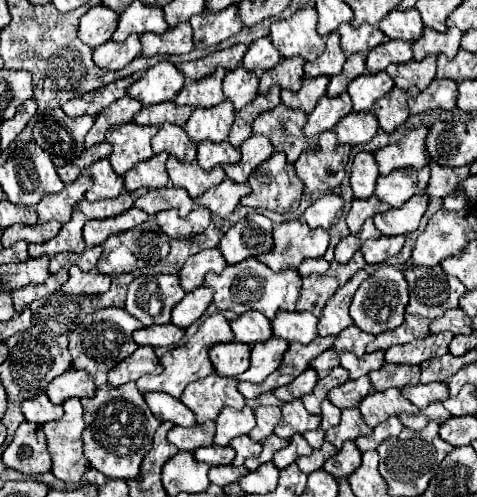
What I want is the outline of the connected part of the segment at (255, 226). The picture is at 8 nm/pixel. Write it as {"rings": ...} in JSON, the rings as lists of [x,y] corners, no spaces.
{"rings":[[[252,212],[238,220],[220,240],[220,252],[228,264],[238,264],[244,258],[260,256],[272,250],[272,220]]]}

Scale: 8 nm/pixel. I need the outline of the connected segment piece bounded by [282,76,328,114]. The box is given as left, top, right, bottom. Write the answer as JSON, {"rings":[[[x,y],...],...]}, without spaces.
{"rings":[[[326,76],[308,78],[308,80],[304,80],[304,86],[298,92],[282,90],[282,102],[288,108],[300,108],[306,114],[310,114],[312,108],[316,108],[318,100],[326,94],[326,86],[328,86],[328,78]]]}

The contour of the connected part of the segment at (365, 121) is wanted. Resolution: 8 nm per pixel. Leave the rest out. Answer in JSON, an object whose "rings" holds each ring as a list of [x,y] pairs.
{"rings":[[[352,112],[348,116],[344,116],[338,124],[336,124],[336,134],[340,144],[366,144],[370,142],[376,132],[378,132],[378,120],[372,112]]]}

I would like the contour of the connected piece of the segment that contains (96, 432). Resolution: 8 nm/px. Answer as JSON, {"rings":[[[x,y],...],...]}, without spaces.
{"rings":[[[136,382],[122,384],[120,388],[104,384],[96,390],[92,398],[82,398],[82,406],[86,422],[82,442],[84,442],[84,456],[88,458],[90,466],[110,478],[140,480],[142,460],[152,448],[152,436],[160,426],[160,422],[146,408],[144,396],[136,388]]]}

